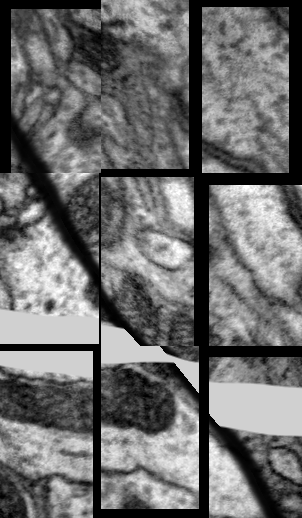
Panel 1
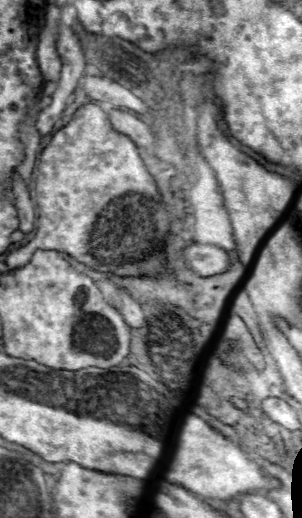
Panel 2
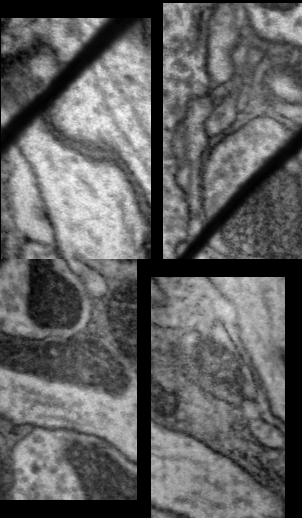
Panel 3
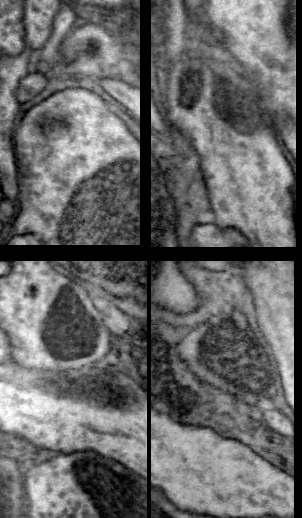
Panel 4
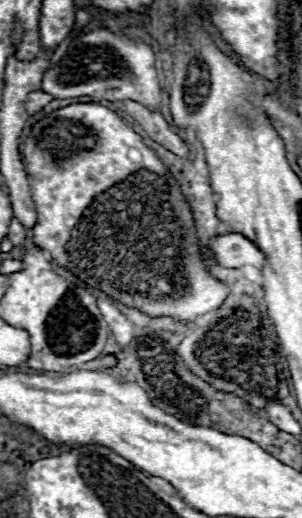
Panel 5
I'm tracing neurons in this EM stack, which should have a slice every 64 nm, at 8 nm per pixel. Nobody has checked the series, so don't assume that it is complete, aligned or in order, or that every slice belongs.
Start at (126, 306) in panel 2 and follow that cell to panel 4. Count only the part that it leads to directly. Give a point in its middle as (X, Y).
(115, 320)

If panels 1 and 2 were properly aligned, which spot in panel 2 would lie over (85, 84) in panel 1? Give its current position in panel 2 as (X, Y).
(95, 94)

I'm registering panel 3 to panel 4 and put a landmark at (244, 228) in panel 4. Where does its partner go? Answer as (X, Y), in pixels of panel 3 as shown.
(90, 249)

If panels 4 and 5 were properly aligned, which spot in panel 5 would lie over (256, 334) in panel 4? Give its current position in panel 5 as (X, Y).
(264, 332)

